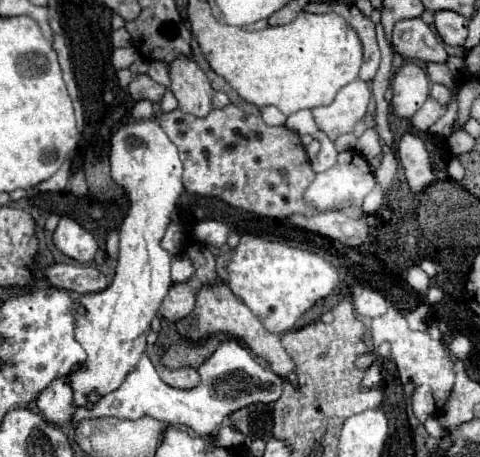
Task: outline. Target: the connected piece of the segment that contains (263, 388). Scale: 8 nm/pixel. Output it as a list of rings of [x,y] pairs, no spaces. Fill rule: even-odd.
[[[230,338],[224,340],[216,352],[198,366],[200,384],[190,390],[178,390],[160,380],[156,374],[152,362],[144,354],[136,366],[136,370],[126,378],[126,382],[114,390],[112,394],[100,398],[94,408],[76,408],[76,416],[72,416],[74,424],[86,418],[98,418],[98,416],[116,416],[116,418],[128,418],[138,420],[142,416],[152,416],[164,424],[174,426],[188,426],[198,436],[208,436],[216,432],[226,418],[232,416],[232,412],[246,408],[250,404],[272,404],[280,400],[284,380],[276,376],[270,368],[262,366],[254,354],[240,344],[238,340]]]

